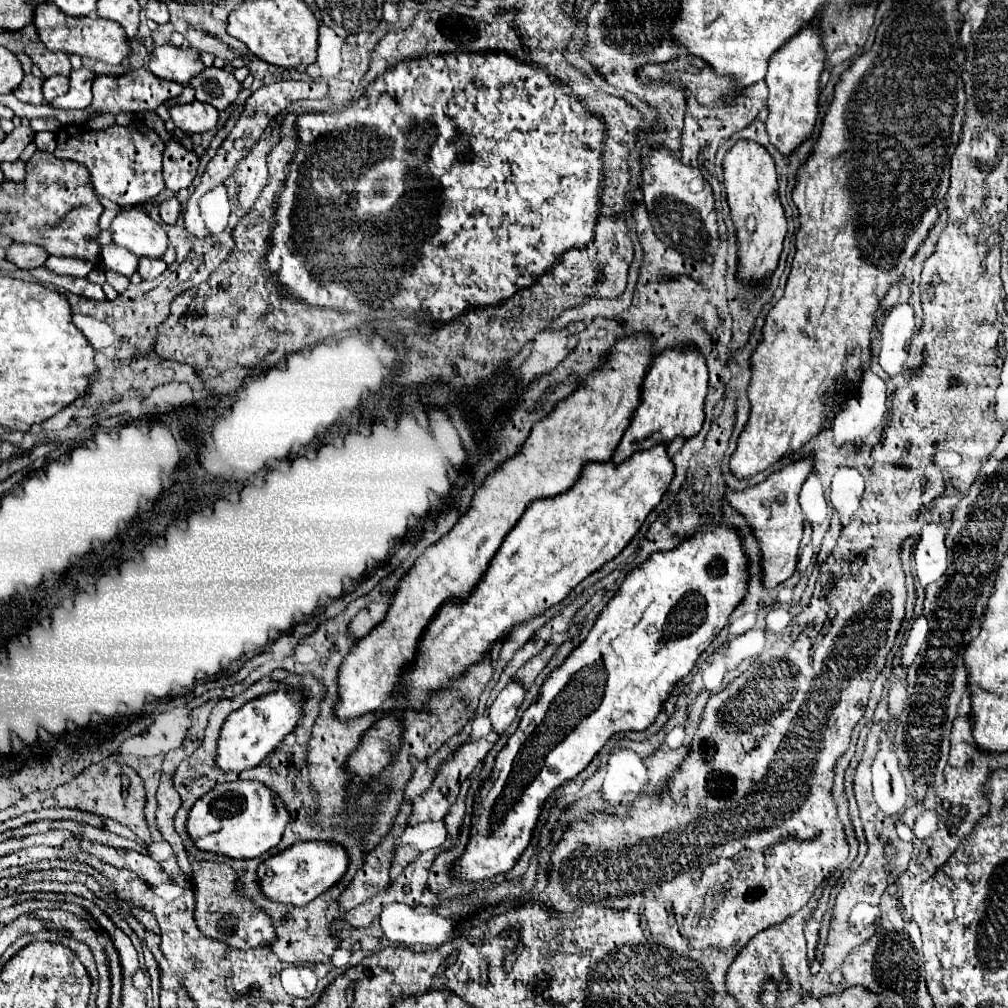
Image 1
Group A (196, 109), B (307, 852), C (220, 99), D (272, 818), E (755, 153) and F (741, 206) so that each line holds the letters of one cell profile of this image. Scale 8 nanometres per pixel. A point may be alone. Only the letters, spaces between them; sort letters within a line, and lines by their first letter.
A
B
C
D
E F

